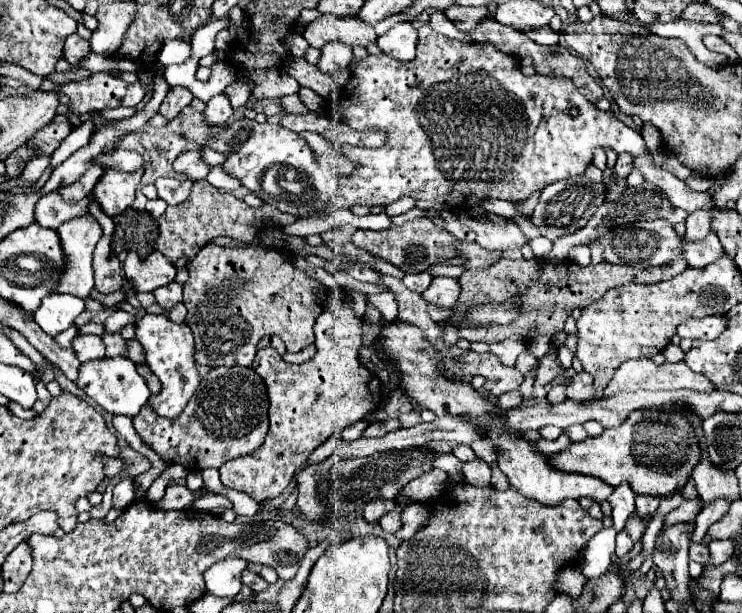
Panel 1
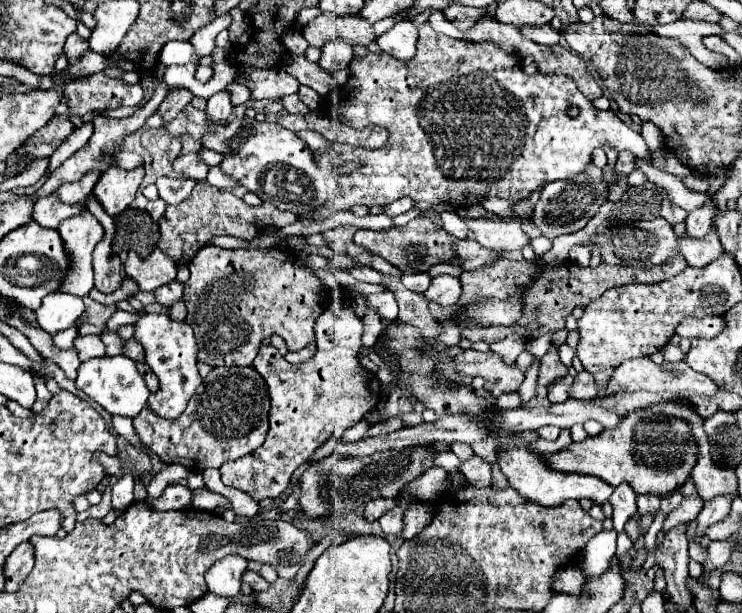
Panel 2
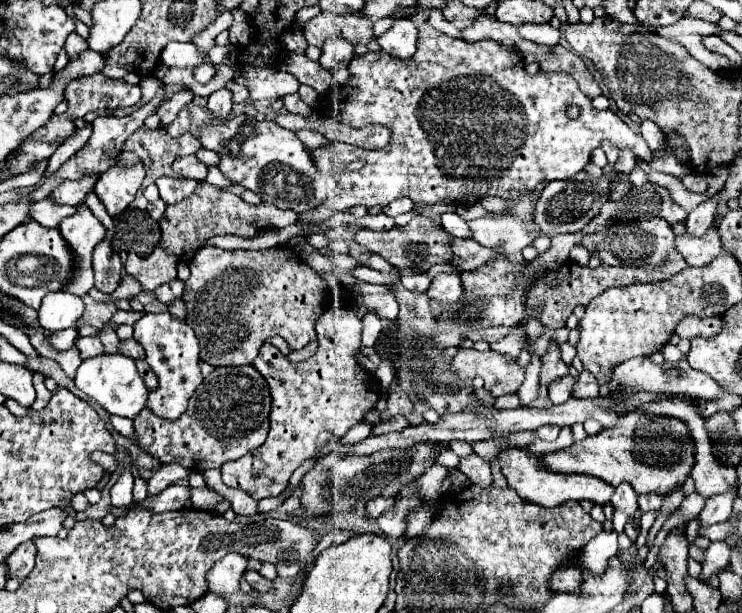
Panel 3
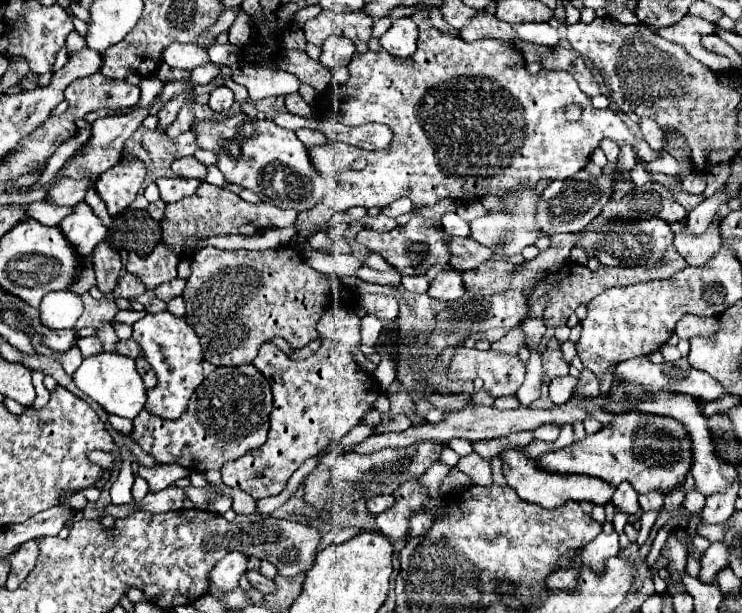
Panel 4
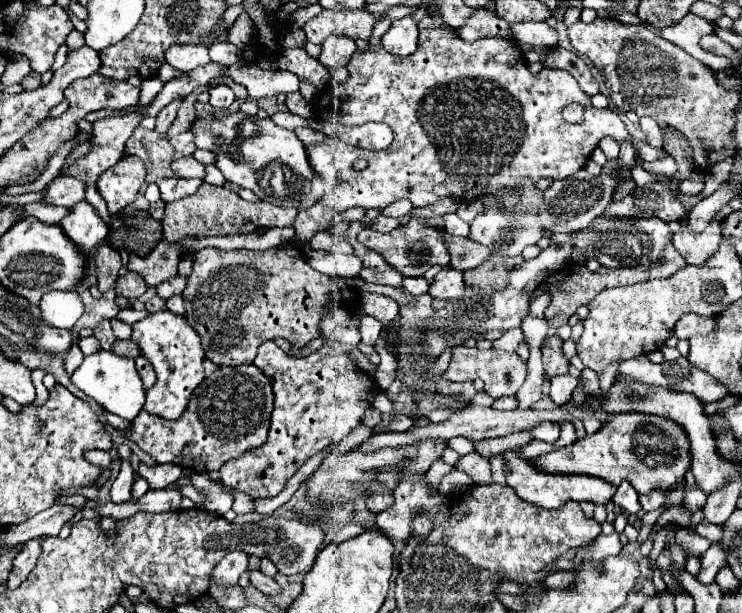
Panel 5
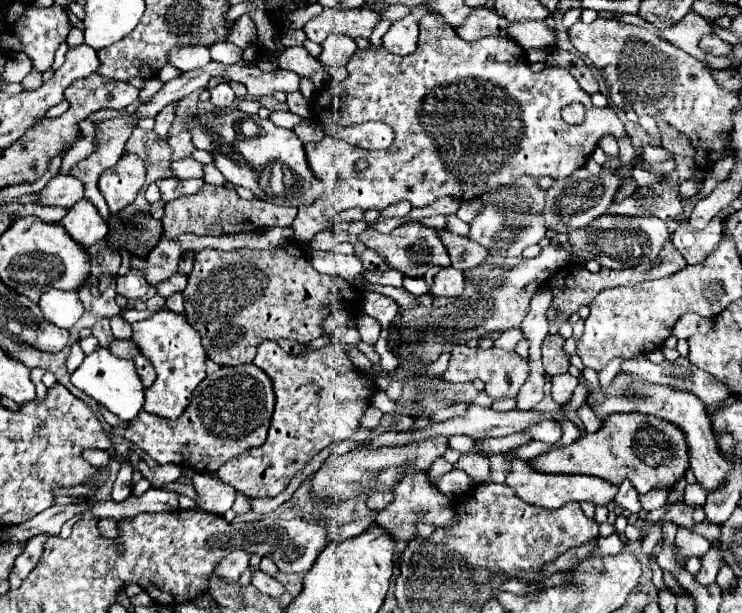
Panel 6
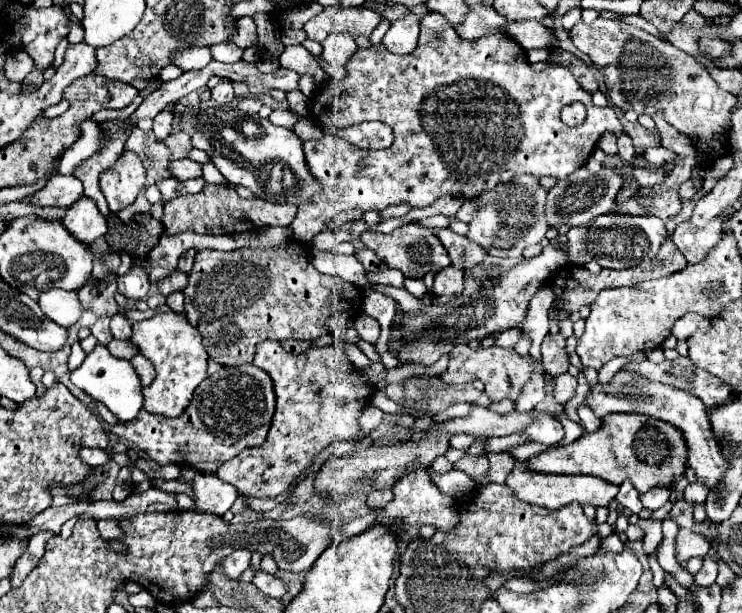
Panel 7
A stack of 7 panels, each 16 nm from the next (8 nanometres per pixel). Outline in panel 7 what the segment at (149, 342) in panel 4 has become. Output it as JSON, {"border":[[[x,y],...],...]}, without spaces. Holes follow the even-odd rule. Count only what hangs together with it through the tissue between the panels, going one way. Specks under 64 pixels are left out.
{"border":[[[162,312],[148,320],[134,322],[130,340],[156,368],[156,380],[144,388],[144,408],[152,414],[178,418],[190,404],[194,388],[206,378],[208,354],[202,346],[200,332],[188,324],[184,314]]]}

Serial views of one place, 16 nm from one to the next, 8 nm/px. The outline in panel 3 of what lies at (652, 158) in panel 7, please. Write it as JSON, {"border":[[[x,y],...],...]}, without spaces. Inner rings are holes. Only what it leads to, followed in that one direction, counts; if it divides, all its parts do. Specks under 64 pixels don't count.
{"border":[[[428,20],[420,24],[418,50],[412,60],[396,60],[386,52],[368,52],[360,58],[354,56],[348,70],[348,82],[322,96],[316,112],[336,118],[338,122],[352,128],[382,124],[392,132],[392,140],[380,150],[364,150],[336,142],[324,150],[312,150],[316,166],[330,174],[332,170],[342,170],[354,160],[364,160],[364,166],[354,172],[336,172],[334,178],[338,186],[334,192],[324,204],[320,204],[320,208],[298,216],[300,222],[324,222],[338,210],[348,210],[358,204],[366,208],[386,206],[404,196],[412,198],[416,204],[450,200],[452,204],[460,206],[472,206],[486,196],[498,196],[506,200],[520,198],[522,194],[536,190],[540,182],[568,180],[582,172],[592,158],[592,150],[602,146],[604,140],[614,142],[618,150],[630,148],[636,158],[654,158],[644,138],[632,132],[612,110],[596,110],[592,102],[578,90],[572,76],[556,72],[538,72],[530,76],[524,70],[524,62],[518,52],[506,50],[492,40],[464,42],[446,34],[438,34]],[[570,104],[580,108],[578,120],[566,118],[566,108]]]}

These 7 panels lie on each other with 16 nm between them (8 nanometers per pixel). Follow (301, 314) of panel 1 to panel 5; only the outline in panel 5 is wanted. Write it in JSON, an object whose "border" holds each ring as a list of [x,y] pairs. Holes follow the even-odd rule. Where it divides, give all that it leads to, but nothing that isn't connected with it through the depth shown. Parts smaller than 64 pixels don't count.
{"border":[[[284,244],[284,246],[278,246],[278,248],[270,248],[270,250],[232,250],[232,252],[224,252],[224,250],[218,250],[218,248],[204,248],[200,252],[194,252],[194,262],[192,262],[192,274],[188,278],[188,284],[182,292],[182,298],[186,302],[186,322],[198,332],[200,340],[202,340],[202,348],[204,348],[204,356],[206,360],[214,362],[216,366],[240,366],[240,364],[252,364],[252,360],[256,358],[256,350],[262,342],[266,340],[274,340],[274,338],[284,338],[288,340],[290,344],[302,348],[306,346],[310,340],[318,338],[320,332],[318,332],[318,322],[328,314],[328,310],[334,308],[334,300],[336,296],[332,294],[332,290],[336,288],[334,280],[328,278],[326,274],[320,274],[316,272],[302,256],[302,252],[290,244]]]}

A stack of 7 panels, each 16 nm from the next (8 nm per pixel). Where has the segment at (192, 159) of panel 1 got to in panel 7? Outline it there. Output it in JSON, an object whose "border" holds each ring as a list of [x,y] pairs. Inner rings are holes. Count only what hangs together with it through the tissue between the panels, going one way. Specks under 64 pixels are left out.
{"border":[[[182,158],[176,162],[170,162],[170,170],[172,176],[178,180],[190,180],[190,178],[202,178],[202,164],[190,160],[190,158]]]}

